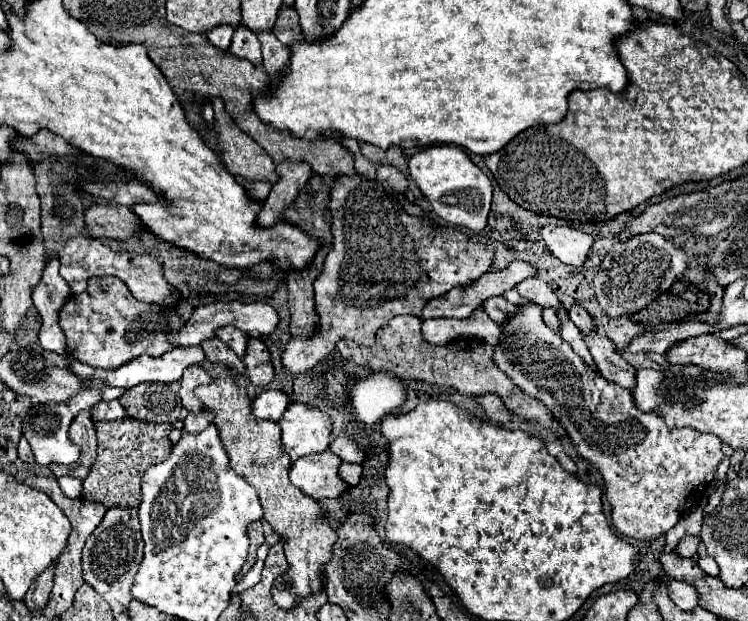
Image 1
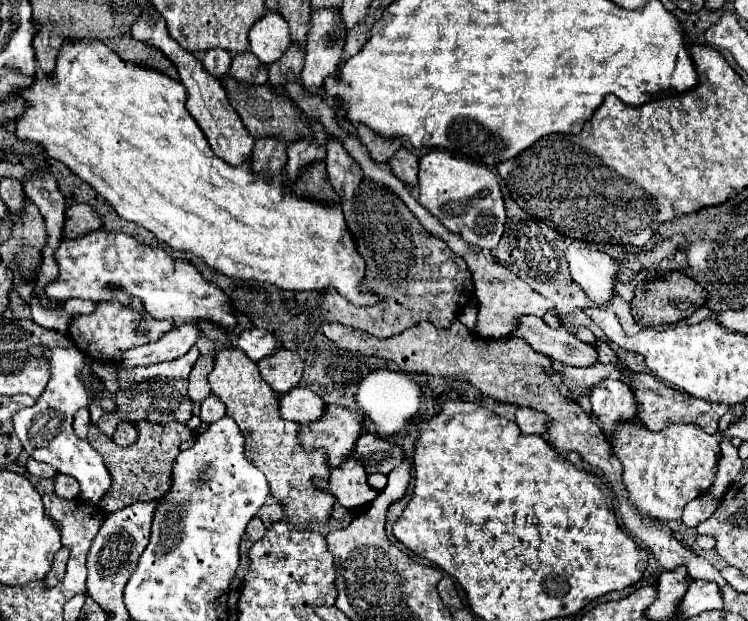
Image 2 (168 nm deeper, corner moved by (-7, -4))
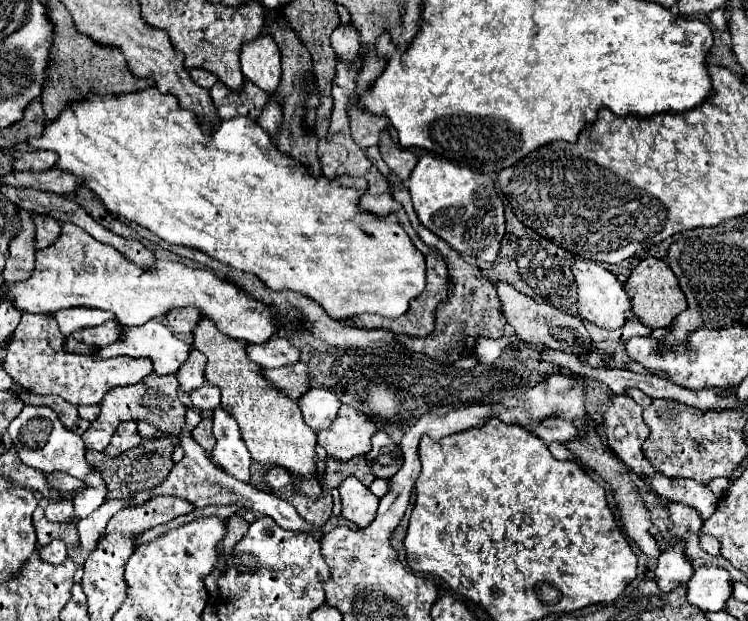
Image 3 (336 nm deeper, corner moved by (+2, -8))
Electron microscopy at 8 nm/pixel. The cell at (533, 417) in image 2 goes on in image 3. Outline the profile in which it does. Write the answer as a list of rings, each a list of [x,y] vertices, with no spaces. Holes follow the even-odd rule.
[[[560,417],[544,419],[538,427],[532,429],[532,433],[546,443],[552,443],[552,441],[568,443],[568,441],[574,441],[578,437],[578,429],[574,427],[574,423],[560,419]]]

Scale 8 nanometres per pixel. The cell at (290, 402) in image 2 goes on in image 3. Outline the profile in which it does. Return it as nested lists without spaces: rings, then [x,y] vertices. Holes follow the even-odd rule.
[[[308,389],[302,395],[302,399],[298,401],[298,405],[304,413],[306,425],[310,425],[310,429],[314,429],[314,433],[318,433],[332,425],[342,403],[328,389]]]

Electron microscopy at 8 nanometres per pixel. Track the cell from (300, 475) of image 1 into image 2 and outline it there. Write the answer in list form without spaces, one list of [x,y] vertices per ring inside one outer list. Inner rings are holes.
[[[347,455],[339,467],[329,469],[327,479],[313,479],[315,487],[321,491],[331,493],[343,507],[355,509],[361,505],[371,503],[377,497],[377,491],[369,487],[367,473],[353,455]]]

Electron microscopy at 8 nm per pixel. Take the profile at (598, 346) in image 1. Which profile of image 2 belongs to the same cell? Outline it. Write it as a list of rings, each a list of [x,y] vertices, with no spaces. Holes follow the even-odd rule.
[[[637,373],[629,377],[629,387],[635,393],[637,399],[637,419],[649,427],[651,431],[661,431],[667,425],[673,423],[697,423],[701,429],[707,433],[717,433],[719,429],[719,419],[729,411],[729,405],[719,405],[711,401],[699,401],[697,397],[689,397],[687,393],[669,387],[667,383],[659,381],[651,373]]]

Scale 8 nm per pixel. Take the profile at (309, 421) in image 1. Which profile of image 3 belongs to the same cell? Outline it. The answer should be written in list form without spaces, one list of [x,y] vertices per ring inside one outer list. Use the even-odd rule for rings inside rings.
[[[342,405],[334,425],[318,433],[318,445],[324,447],[330,457],[346,461],[346,457],[368,453],[370,439],[376,431],[378,425],[366,413]]]

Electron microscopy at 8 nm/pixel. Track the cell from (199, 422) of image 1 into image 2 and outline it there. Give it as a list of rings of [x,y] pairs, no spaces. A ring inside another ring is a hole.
[[[209,395],[207,401],[201,403],[201,411],[199,411],[201,423],[215,423],[223,415],[225,415],[225,405],[215,395]]]

